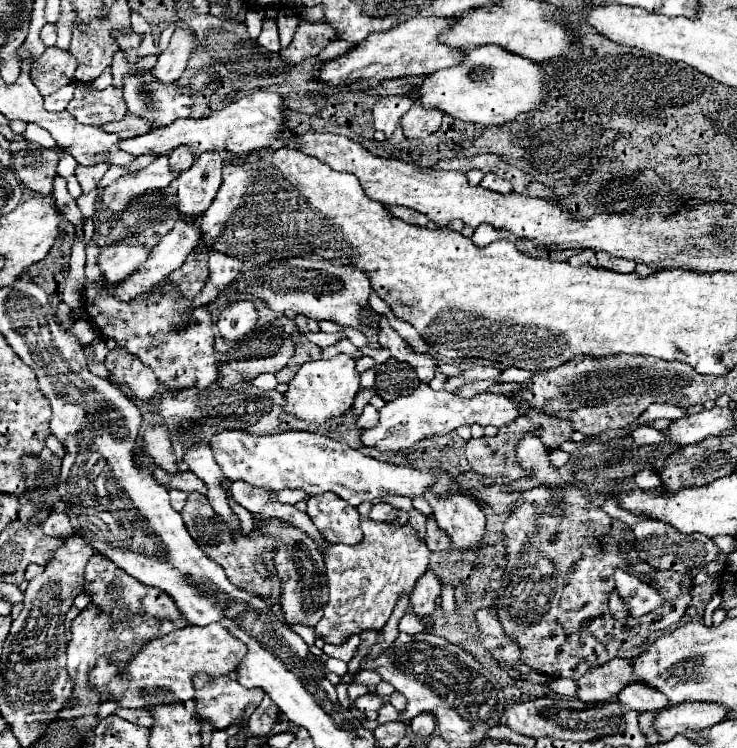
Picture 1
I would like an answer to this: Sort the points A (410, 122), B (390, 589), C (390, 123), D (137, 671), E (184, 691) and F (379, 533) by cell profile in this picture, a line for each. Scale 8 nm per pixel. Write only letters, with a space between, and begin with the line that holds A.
A
B F
C
D E

